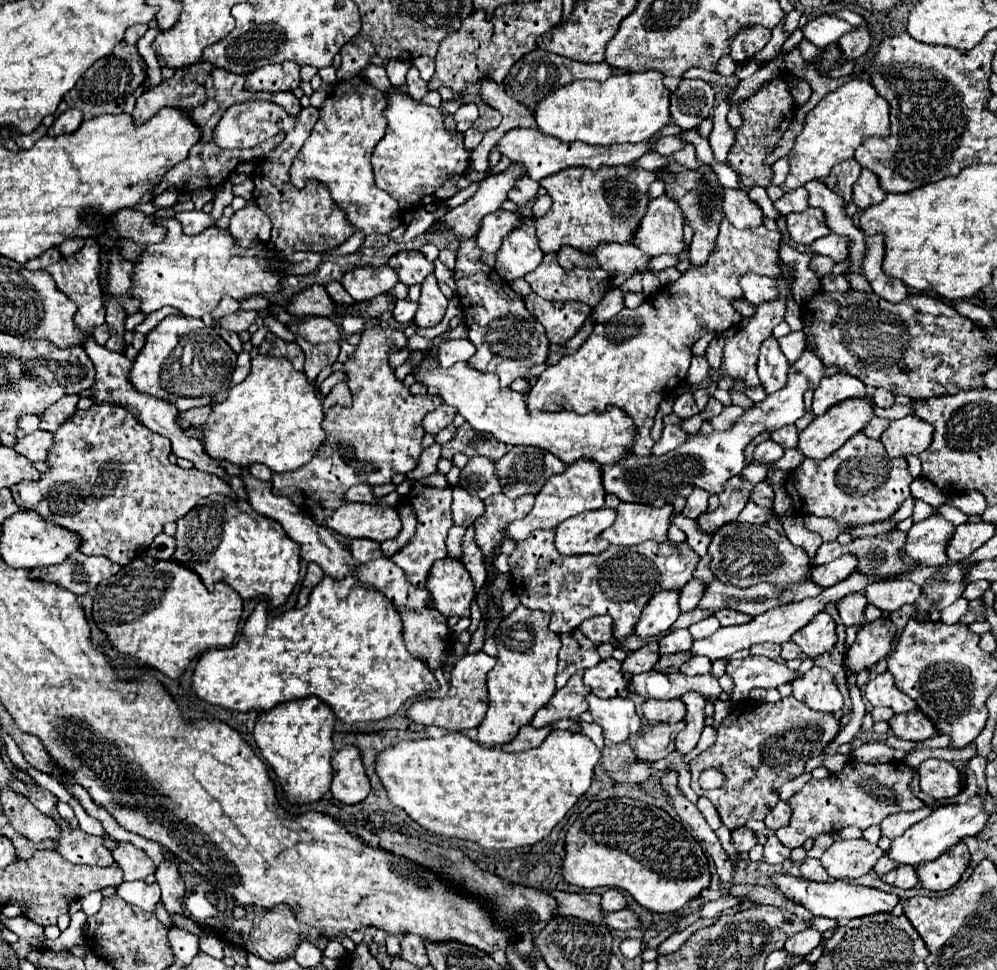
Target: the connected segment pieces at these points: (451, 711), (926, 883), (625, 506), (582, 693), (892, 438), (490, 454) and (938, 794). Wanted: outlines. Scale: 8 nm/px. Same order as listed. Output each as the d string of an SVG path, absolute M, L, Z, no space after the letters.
M479 651L473 655L465 655L457 659L453 671L451 671L451 681L449 681L449 691L443 699L419 699L411 705L407 711L407 717L413 723L419 725L437 725L447 731L463 731L463 729L473 729L483 721L483 715L487 711L487 687L485 687L485 677L493 669L495 659L489 657L487 653Z
M957 843L955 847L951 847L951 851L945 851L939 859L921 863L917 867L917 877L923 889L943 893L959 883L967 867L969 867L969 849L965 843Z
M621 503L617 507L615 523L603 531L603 539L611 545L637 545L643 541L667 541L669 515L673 505L651 507L639 503Z
M573 673L571 679L563 689L559 689L553 699L543 707L539 713L535 713L535 719L531 721L533 727L545 727L559 719L577 719L583 711L587 711L587 695L589 689L581 681L583 673Z
M907 415L903 419L891 421L889 429L883 431L881 443L889 457L907 457L907 455L919 455L931 445L933 427L925 421L915 419L913 415Z
M465 423L461 429L457 429L455 437L443 447L443 457L453 457L455 453L465 453L467 457L481 455L481 457L487 457L491 461L497 461L507 453L507 445L495 441L487 433L473 431Z
M927 759L919 765L919 787L933 799L955 797L963 789L957 767L941 759Z

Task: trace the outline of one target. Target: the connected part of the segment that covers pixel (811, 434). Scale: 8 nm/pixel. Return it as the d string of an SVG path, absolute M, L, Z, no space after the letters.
M847 399L843 403L837 403L825 415L815 417L813 423L807 429L799 431L797 449L803 453L803 457L825 459L833 451L837 451L849 437L853 437L855 433L859 433L867 425L869 419L873 419L873 409L871 409L871 403L867 403L865 399Z

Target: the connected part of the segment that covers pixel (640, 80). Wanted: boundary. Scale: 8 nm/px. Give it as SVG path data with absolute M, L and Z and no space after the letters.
M641 71L641 73L623 73L613 75L611 79L599 83L599 81L575 81L567 87L561 87L539 101L533 109L533 117L537 123L537 129L543 135L551 135L563 143L571 141L583 141L587 145L613 145L613 143L641 143L651 139L655 133L659 133L665 125L669 125L669 91L663 87L663 75L659 71Z

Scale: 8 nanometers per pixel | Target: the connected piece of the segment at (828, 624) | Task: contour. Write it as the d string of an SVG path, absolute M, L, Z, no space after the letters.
M827 613L815 615L811 623L807 623L803 629L799 629L793 637L793 643L801 647L801 651L809 657L815 659L835 647L837 635L835 635L835 621Z

